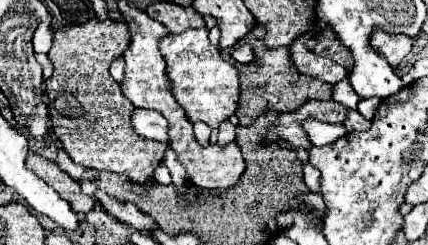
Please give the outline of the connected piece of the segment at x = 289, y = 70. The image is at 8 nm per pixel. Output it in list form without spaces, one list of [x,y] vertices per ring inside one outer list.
[[[255,26],[245,40],[253,46],[255,50],[255,60],[247,66],[237,64],[239,70],[239,80],[241,80],[241,96],[239,96],[239,110],[237,110],[237,118],[239,118],[239,126],[251,126],[255,122],[257,116],[265,114],[267,110],[275,110],[271,106],[271,102],[263,102],[263,100],[323,100],[323,98],[331,98],[331,84],[325,84],[321,80],[313,80],[307,78],[303,74],[299,74],[295,70],[295,64],[289,58],[289,50],[287,48],[269,48],[263,42],[263,26]]]

